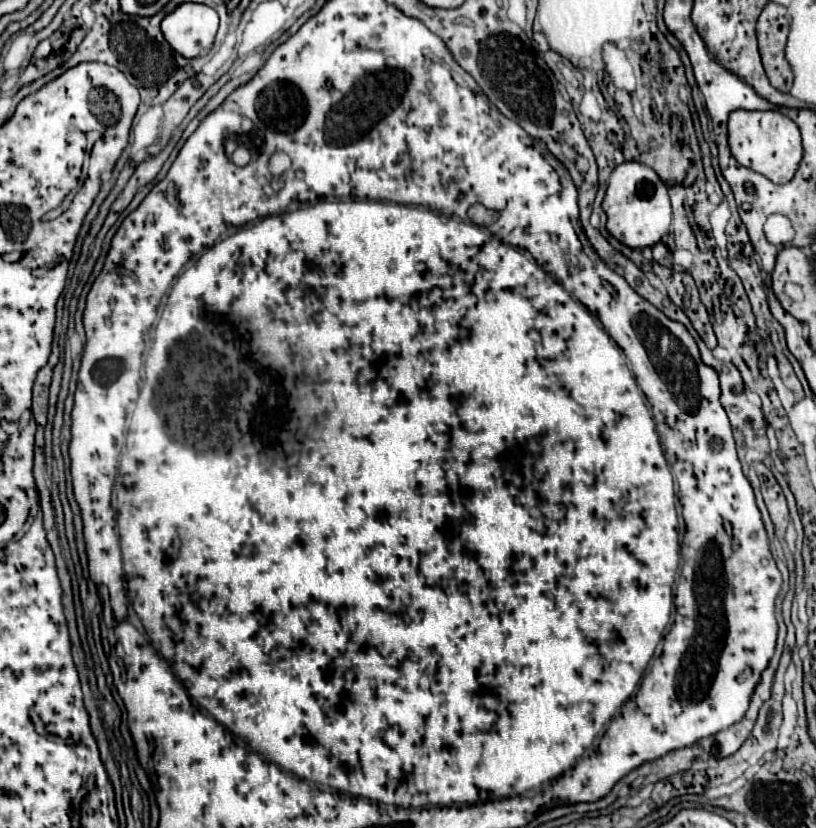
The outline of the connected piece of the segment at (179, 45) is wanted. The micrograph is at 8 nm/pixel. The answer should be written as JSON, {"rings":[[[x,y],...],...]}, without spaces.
{"rings":[[[180,3],[162,19],[160,29],[176,53],[194,59],[210,51],[218,31],[218,13],[202,3]]]}

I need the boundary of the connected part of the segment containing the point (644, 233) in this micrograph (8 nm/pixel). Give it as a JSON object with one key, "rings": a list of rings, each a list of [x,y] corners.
{"rings":[[[638,161],[622,163],[612,171],[602,207],[604,213],[608,215],[608,223],[606,223],[608,231],[630,249],[652,247],[670,229],[672,207],[670,207],[668,189],[662,183],[662,179],[654,173],[654,169]]]}

